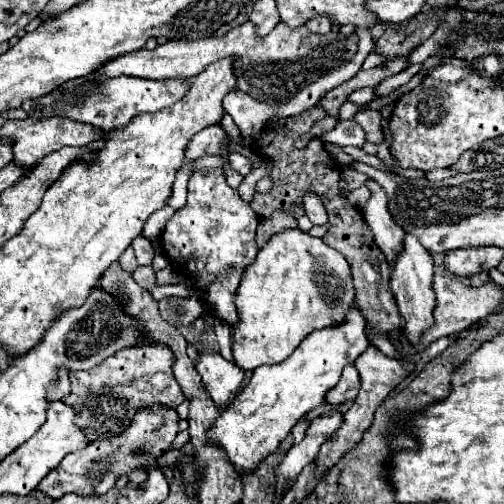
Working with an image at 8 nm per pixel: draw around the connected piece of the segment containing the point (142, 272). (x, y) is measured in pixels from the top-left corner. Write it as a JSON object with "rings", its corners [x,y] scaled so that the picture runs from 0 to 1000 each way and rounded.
{"rings":[[[274,530],[262,550],[274,565],[282,565],[282,573],[298,577],[310,565],[310,542],[306,542],[302,530]]]}

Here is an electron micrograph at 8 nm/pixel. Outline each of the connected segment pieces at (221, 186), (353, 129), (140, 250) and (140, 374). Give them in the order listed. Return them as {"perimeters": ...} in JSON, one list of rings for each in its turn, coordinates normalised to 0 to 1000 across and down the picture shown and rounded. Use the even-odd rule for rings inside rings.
{"perimeters":[[[[397,335],[373,359],[373,395],[329,442],[317,482],[345,530],[385,546],[385,538],[417,538],[429,558],[409,573],[409,597],[425,625],[448,641],[464,641],[472,621],[460,597],[476,550],[492,526],[504,522],[512,486],[504,478],[512,427],[484,403],[468,375],[452,371],[440,335]],[[460,534],[460,538],[456,538]]],[[[675,240],[667,256],[647,264],[639,276],[675,288],[698,288],[698,292],[718,292],[726,284],[722,260],[714,256],[714,248],[706,248],[706,240]]],[[[274,466],[262,478],[262,494],[266,494],[266,506],[270,506],[274,526],[302,526],[302,514],[306,514],[310,498],[306,498],[302,482],[286,466]]],[[[310,681],[238,692],[238,700],[206,712],[175,736],[143,736],[139,760],[143,776],[123,796],[155,815],[151,843],[167,851],[175,879],[238,863],[262,839],[270,815],[286,808],[321,804],[349,812],[365,796],[365,784],[341,744],[341,700],[333,688]]]]}

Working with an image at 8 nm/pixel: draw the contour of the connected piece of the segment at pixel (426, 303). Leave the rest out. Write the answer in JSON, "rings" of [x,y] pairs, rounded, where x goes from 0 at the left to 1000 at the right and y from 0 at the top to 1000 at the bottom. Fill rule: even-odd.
{"rings":[[[806,466],[802,498],[778,522],[778,554],[774,573],[786,589],[794,625],[802,629],[802,661],[813,677],[829,677],[837,657],[857,645],[857,613],[865,605],[865,585],[857,577],[857,550],[861,550],[861,518],[845,494],[825,478],[825,470]]]}

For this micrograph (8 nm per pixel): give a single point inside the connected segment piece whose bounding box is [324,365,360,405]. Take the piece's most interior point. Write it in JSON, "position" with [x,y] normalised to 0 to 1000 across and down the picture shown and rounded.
{"position":[688,772]}

